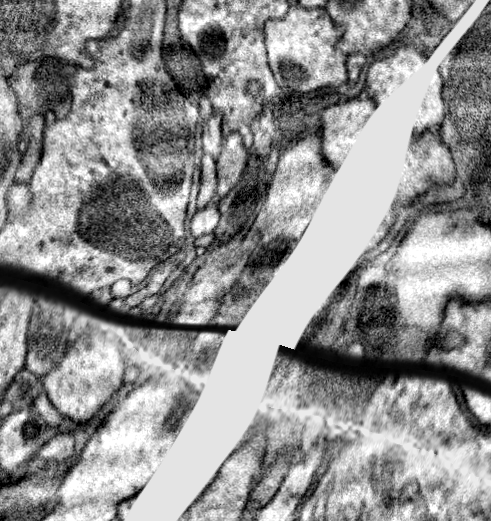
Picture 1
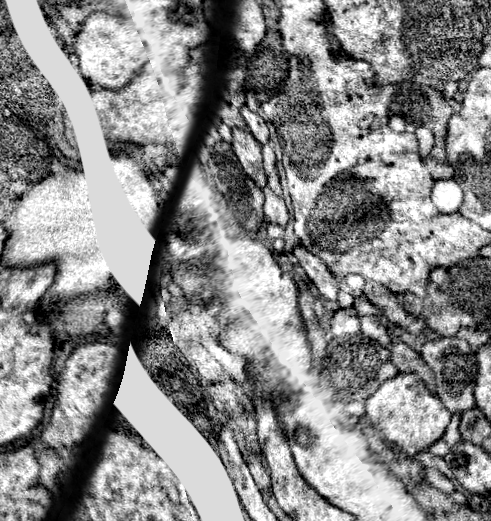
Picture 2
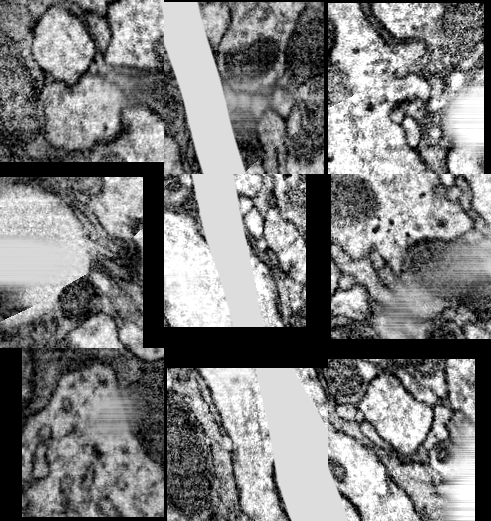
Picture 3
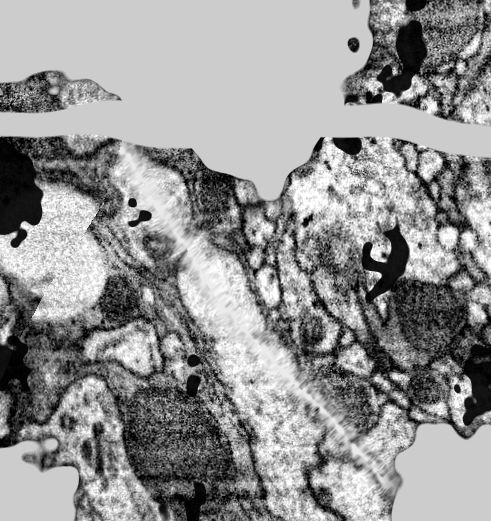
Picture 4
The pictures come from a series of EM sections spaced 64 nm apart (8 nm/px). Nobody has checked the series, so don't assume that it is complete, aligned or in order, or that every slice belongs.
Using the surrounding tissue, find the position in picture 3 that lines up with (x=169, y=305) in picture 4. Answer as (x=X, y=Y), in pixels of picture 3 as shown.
(x=128, y=297)

